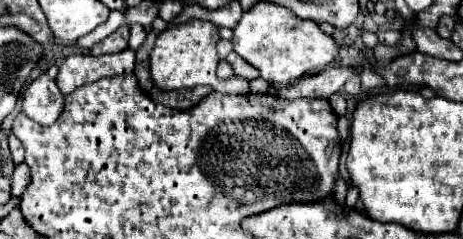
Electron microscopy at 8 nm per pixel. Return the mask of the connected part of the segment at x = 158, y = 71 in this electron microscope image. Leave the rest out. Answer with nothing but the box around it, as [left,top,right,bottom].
[151,19,249,93]

